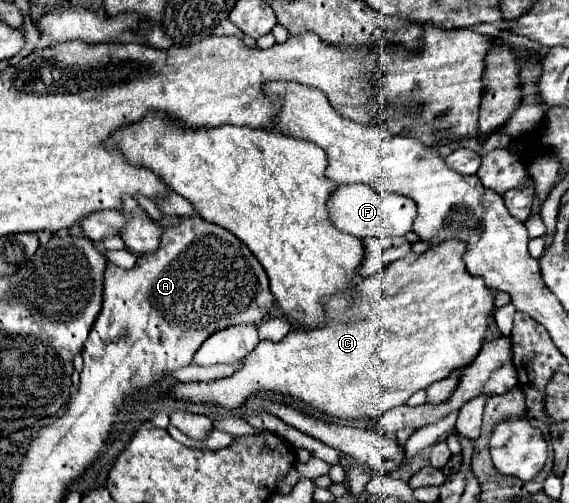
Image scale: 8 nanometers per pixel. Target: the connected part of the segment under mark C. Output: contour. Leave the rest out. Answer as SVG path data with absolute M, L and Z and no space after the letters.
M444 240L436 246L430 246L426 252L422 254L416 254L416 252L410 252L406 254L404 258L388 264L382 272L378 272L376 276L368 276L364 278L360 284L356 284L356 290L360 292L360 298L356 296L354 302L348 302L348 298L344 296L332 296L328 298L326 302L326 312L328 312L328 326L324 328L318 328L318 330L292 330L290 334L286 334L280 342L268 342L268 340L262 340L258 342L258 346L244 358L244 366L234 374L234 376L228 376L228 378L222 378L222 380L212 380L212 382L186 382L186 384L176 384L172 388L172 394L176 398L184 398L184 400L192 400L192 402L216 402L216 404L222 404L226 408L238 408L250 394L256 394L256 392L278 392L278 394L284 394L284 396L294 396L296 400L300 402L306 402L308 406L324 412L324 414L330 414L330 416L338 416L338 418L378 418L380 414L384 414L384 410L390 410L394 406L400 406L404 404L416 390L422 390L422 388L428 388L432 382L436 380L442 380L446 378L448 374L468 366L476 354L480 352L482 348L482 338L486 334L486 330L490 328L490 320L492 320L492 314L494 314L494 290L488 290L484 278L480 276L472 276L468 274L466 266L464 266L464 250L466 250L466 242L460 242L460 240Z

